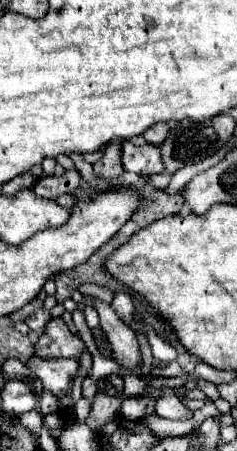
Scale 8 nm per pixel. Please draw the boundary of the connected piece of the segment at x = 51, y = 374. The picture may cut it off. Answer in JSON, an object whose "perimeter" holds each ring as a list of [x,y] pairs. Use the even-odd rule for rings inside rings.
{"perimeter":[[[31,357],[27,367],[41,379],[43,387],[49,389],[61,403],[59,415],[73,413],[71,401],[71,381],[77,375],[79,363],[75,359],[41,359]]]}

